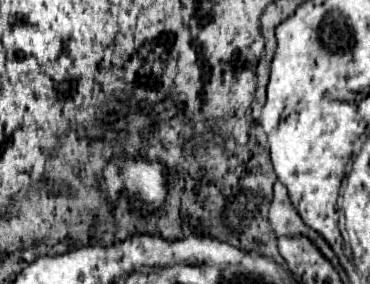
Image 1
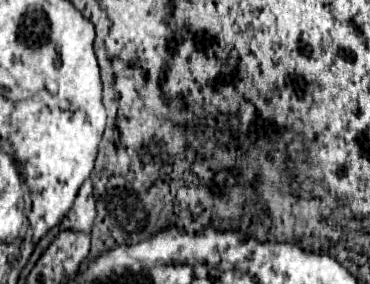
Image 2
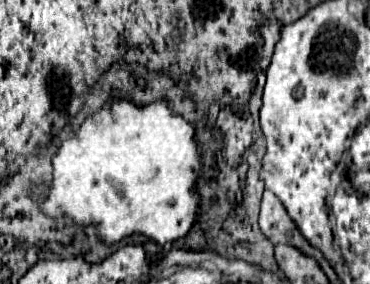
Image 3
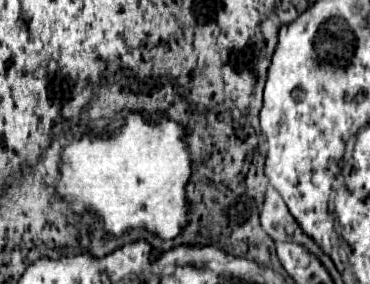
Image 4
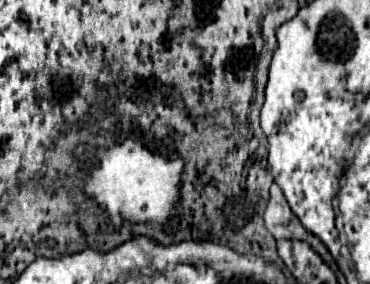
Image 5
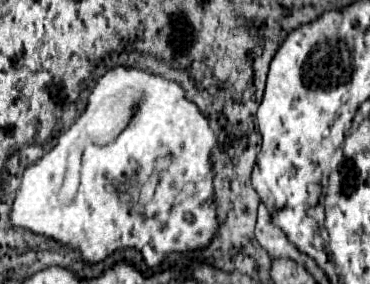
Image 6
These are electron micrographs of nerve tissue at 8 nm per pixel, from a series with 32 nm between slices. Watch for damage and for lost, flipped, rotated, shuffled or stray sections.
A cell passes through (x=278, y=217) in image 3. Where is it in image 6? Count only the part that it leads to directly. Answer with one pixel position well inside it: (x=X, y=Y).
(x=267, y=235)

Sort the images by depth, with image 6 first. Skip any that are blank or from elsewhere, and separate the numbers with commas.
6, 3, 4, 5, 1, 2

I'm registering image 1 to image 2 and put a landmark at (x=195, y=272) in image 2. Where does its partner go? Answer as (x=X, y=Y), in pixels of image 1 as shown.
(x=174, y=272)

